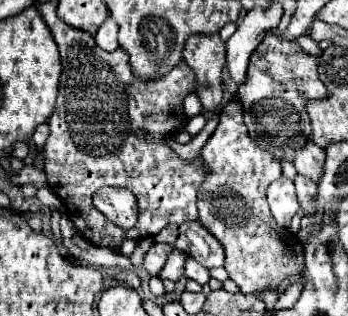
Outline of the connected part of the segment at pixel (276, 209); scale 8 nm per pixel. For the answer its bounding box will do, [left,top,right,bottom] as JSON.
[267,177,299,227]

